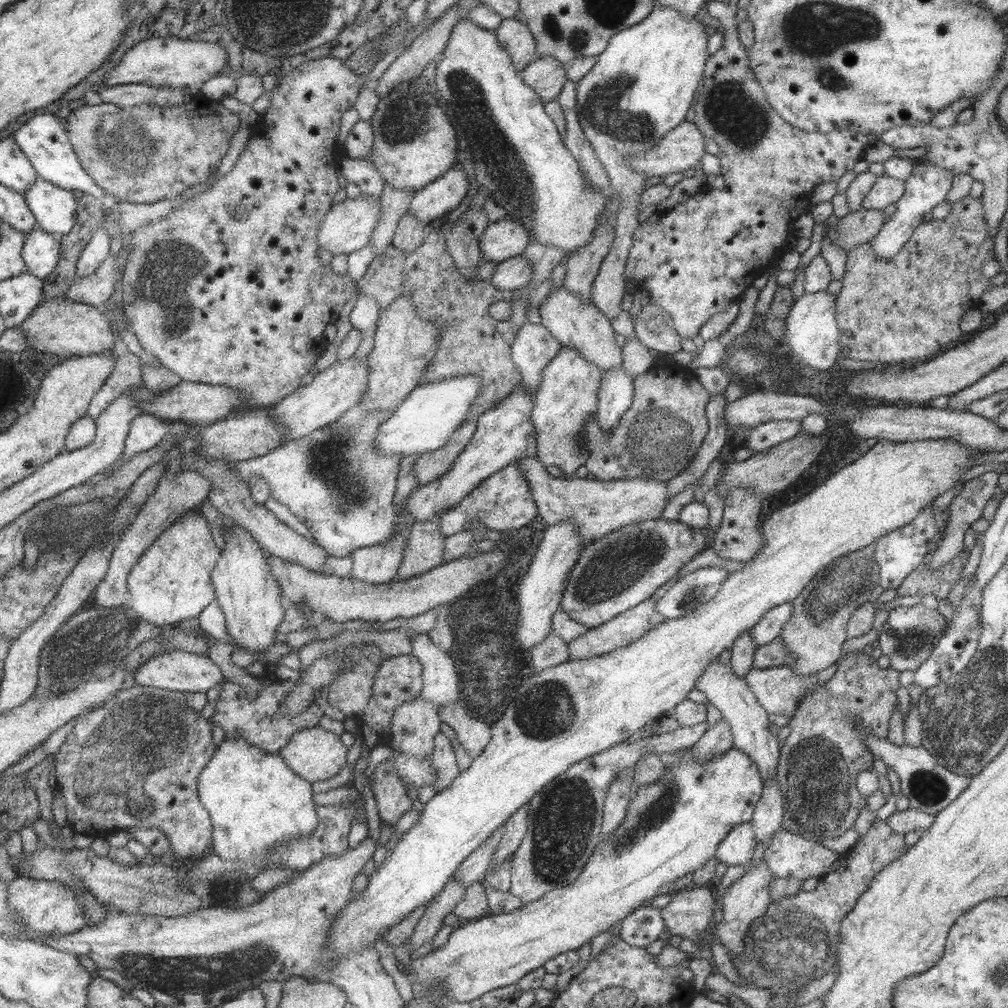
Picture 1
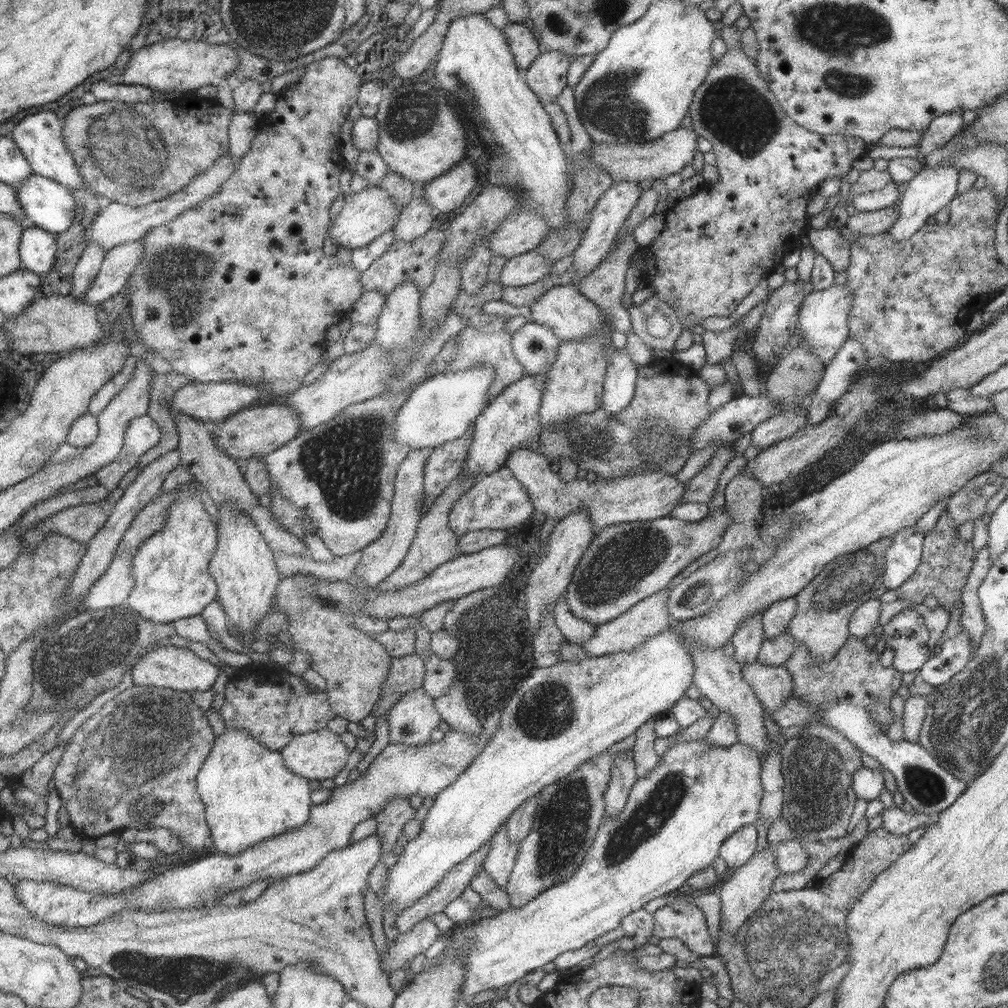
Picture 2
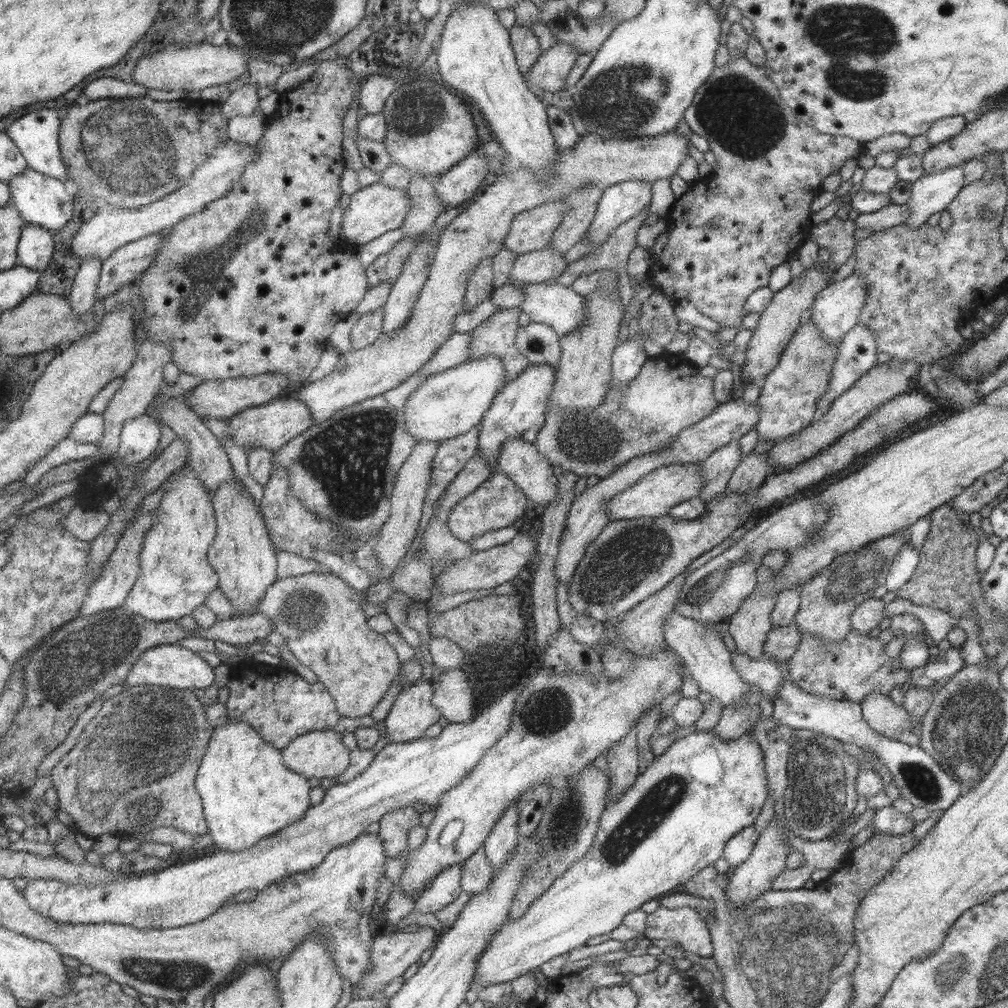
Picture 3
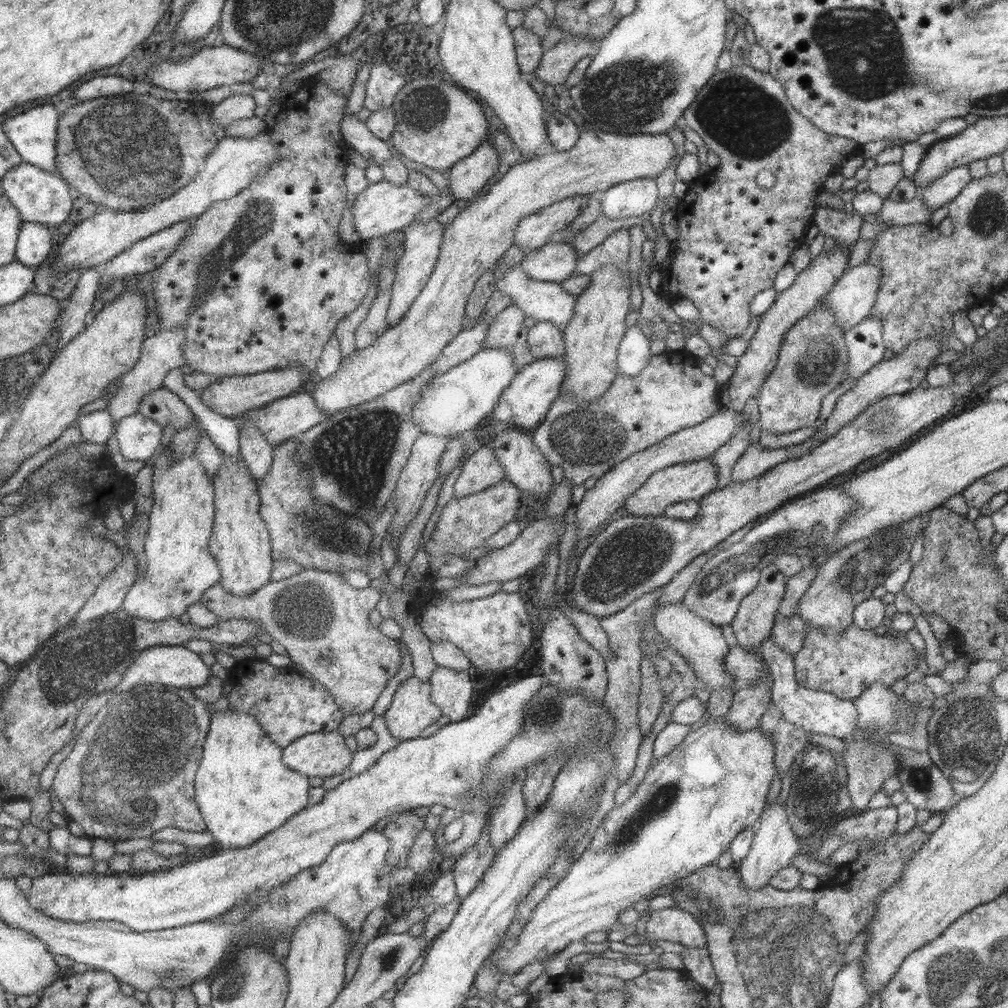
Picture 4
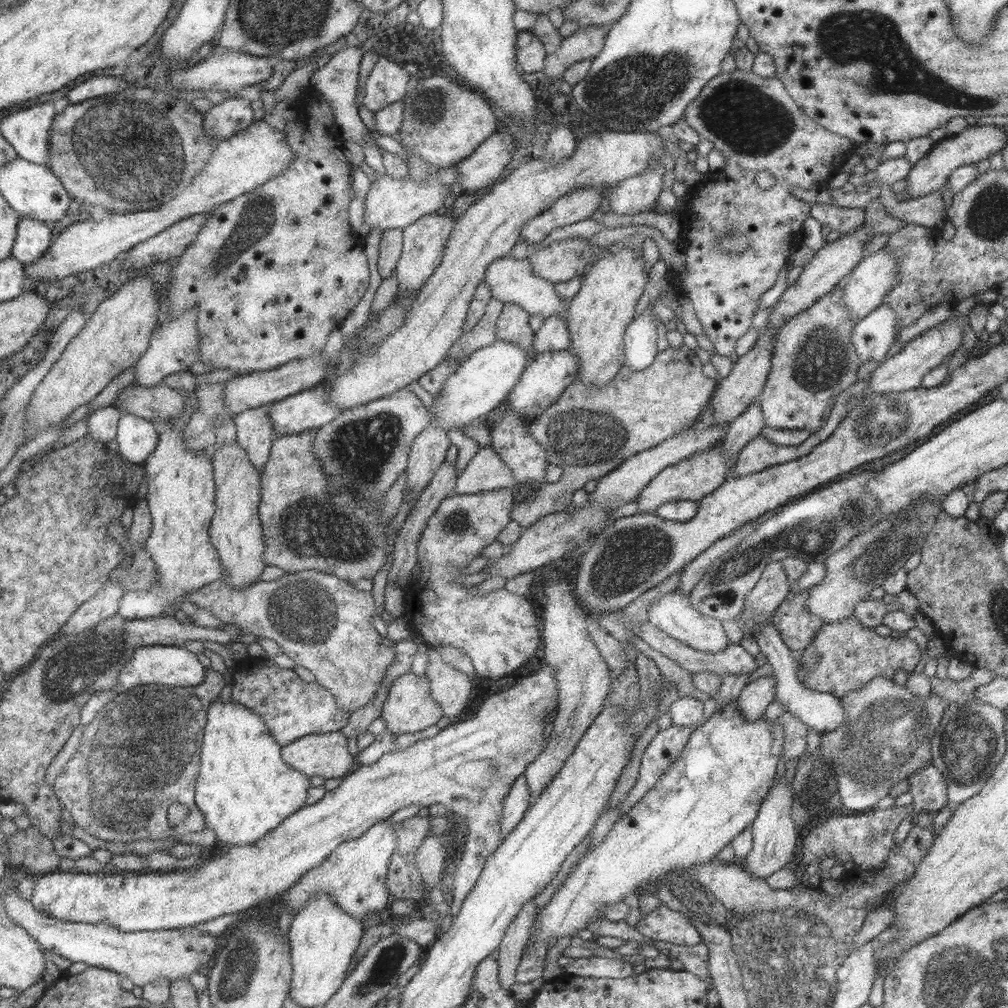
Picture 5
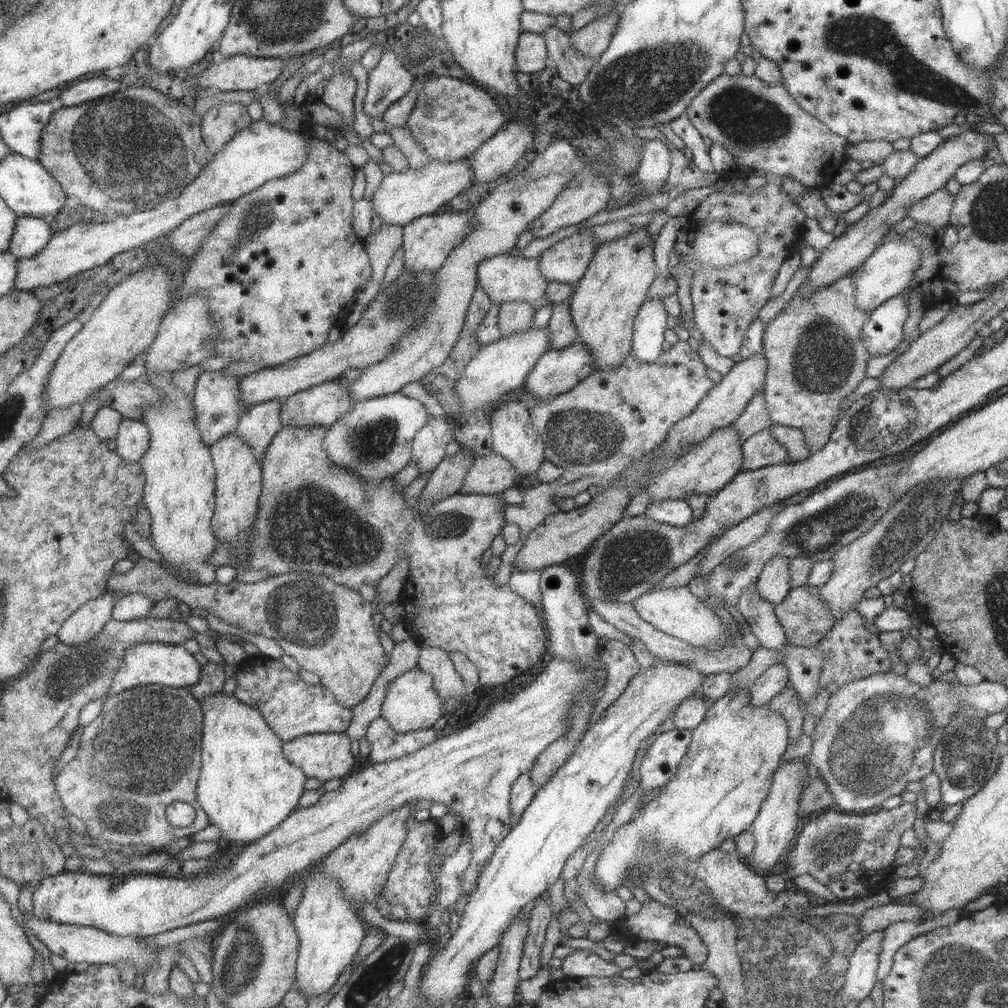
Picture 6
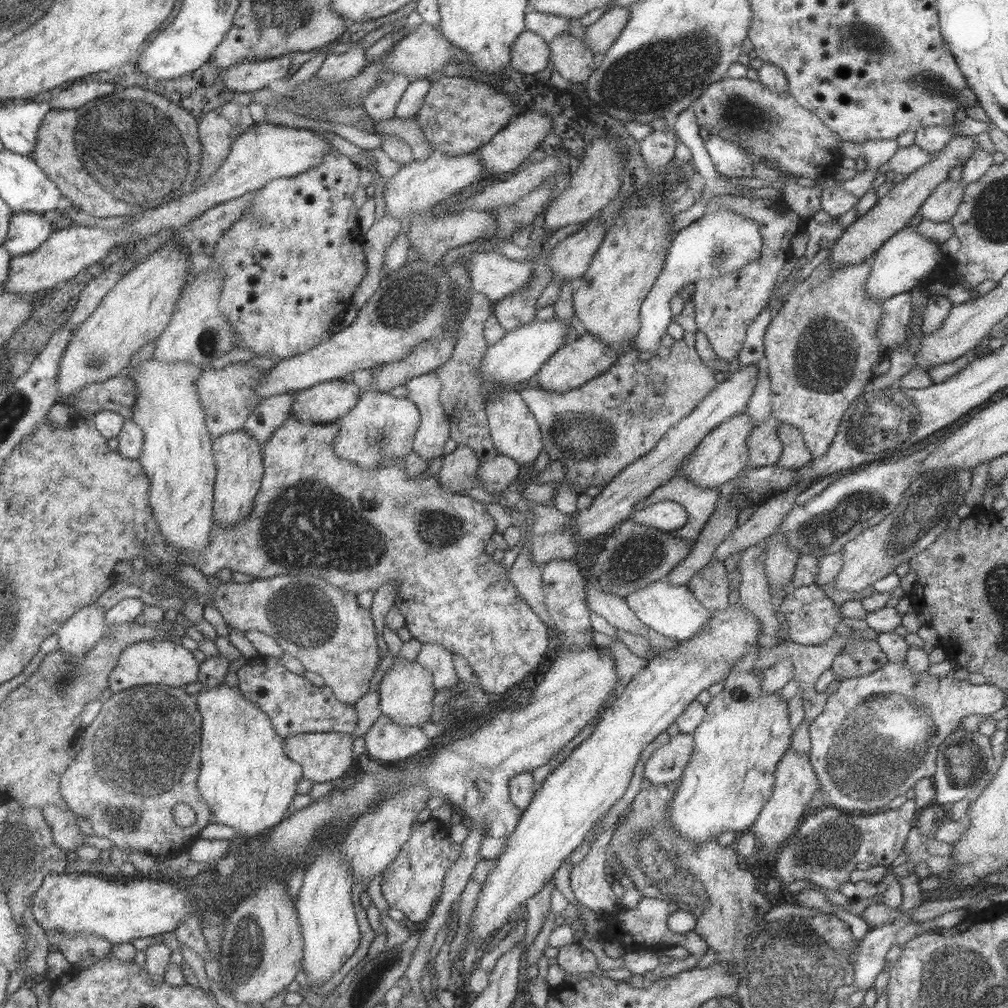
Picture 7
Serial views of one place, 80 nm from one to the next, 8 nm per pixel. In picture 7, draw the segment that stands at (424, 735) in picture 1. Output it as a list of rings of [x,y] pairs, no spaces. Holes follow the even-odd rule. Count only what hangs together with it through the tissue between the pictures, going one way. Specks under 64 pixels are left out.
[[[394,657],[393,663],[382,674],[378,683],[378,701],[382,714],[402,727],[420,727],[422,722],[428,721],[428,716],[432,714],[434,692],[431,672],[417,661],[408,661],[401,657]]]

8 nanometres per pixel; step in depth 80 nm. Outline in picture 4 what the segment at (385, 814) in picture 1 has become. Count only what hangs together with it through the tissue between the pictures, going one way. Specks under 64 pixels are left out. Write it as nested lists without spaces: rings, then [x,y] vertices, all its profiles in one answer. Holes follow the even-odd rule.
[[[408,810],[397,812],[391,817],[391,822],[387,823],[381,832],[389,840],[386,863],[390,873],[393,873],[393,869],[406,867],[407,855],[413,847],[415,837],[424,828],[423,818],[409,813]]]

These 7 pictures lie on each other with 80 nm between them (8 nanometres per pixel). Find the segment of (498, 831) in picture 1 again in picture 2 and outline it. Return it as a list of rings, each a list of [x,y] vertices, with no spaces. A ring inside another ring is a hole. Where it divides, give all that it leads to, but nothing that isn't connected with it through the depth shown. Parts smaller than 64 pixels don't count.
[[[488,841],[459,864],[449,868],[429,892],[425,892],[425,895],[415,900],[412,906],[398,914],[394,922],[397,934],[405,935],[417,922],[429,918],[434,913],[442,912],[449,902],[455,900],[469,886],[469,880],[483,866],[487,854],[489,854]]]

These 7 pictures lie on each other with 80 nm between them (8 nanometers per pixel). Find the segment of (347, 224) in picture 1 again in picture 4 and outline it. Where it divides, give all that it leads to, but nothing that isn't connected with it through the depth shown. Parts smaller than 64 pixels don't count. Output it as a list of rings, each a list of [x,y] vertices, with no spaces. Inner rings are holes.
[[[381,181],[368,184],[361,193],[356,195],[353,204],[353,212],[351,212],[353,230],[362,241],[373,237],[385,237],[393,231],[403,231],[406,226],[414,222],[416,214],[428,206],[428,198],[424,197],[419,190],[407,186],[406,183],[395,186]]]

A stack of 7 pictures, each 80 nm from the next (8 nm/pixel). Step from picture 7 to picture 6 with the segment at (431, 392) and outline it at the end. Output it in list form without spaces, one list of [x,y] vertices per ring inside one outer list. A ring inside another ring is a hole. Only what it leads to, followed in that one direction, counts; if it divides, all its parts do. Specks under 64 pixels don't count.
[[[427,410],[427,422],[422,429],[420,429],[413,438],[411,456],[419,467],[421,473],[433,470],[439,461],[446,455],[445,447],[452,440],[450,434],[450,427],[445,421],[445,417],[429,415]]]

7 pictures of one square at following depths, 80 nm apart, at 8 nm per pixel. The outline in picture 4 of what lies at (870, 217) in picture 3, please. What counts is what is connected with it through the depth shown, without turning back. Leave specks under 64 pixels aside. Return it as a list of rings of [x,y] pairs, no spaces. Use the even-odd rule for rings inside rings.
[[[917,193],[910,200],[893,201],[884,197],[881,208],[877,212],[877,223],[893,225],[930,224],[932,210]]]

